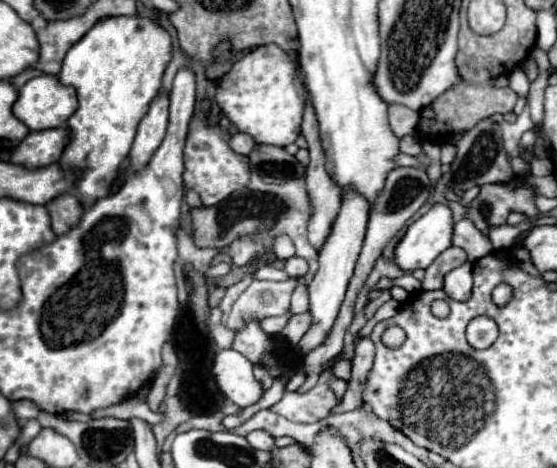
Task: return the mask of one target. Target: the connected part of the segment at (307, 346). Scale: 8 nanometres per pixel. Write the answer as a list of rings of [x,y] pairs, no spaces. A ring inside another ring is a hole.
[[[345,189],[343,195],[343,203],[341,203],[341,211],[337,215],[337,223],[333,223],[333,235],[329,235],[329,243],[325,243],[325,247],[319,253],[319,271],[315,273],[313,281],[309,283],[307,291],[309,291],[309,313],[311,313],[311,327],[309,331],[301,337],[301,341],[297,343],[295,351],[299,355],[311,353],[313,349],[317,349],[319,345],[323,345],[331,333],[331,327],[339,315],[341,303],[345,299],[345,291],[349,285],[349,279],[353,275],[353,267],[357,263],[363,239],[365,239],[365,229],[367,229],[367,219],[369,219],[369,205],[365,203],[365,199],[361,199],[361,195],[357,195],[351,189]]]

